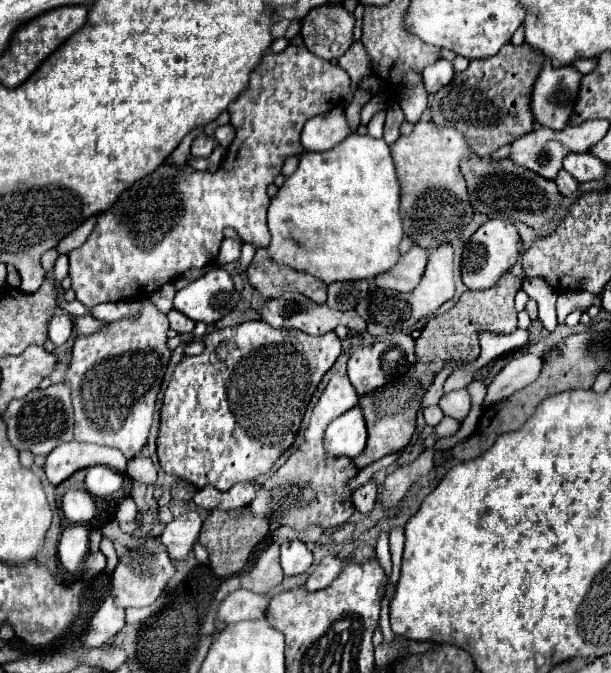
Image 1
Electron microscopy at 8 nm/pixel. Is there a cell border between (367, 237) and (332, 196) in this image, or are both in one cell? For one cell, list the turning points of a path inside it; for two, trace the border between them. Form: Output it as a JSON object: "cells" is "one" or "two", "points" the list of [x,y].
{"cells":"one","points":[[352,232]]}

